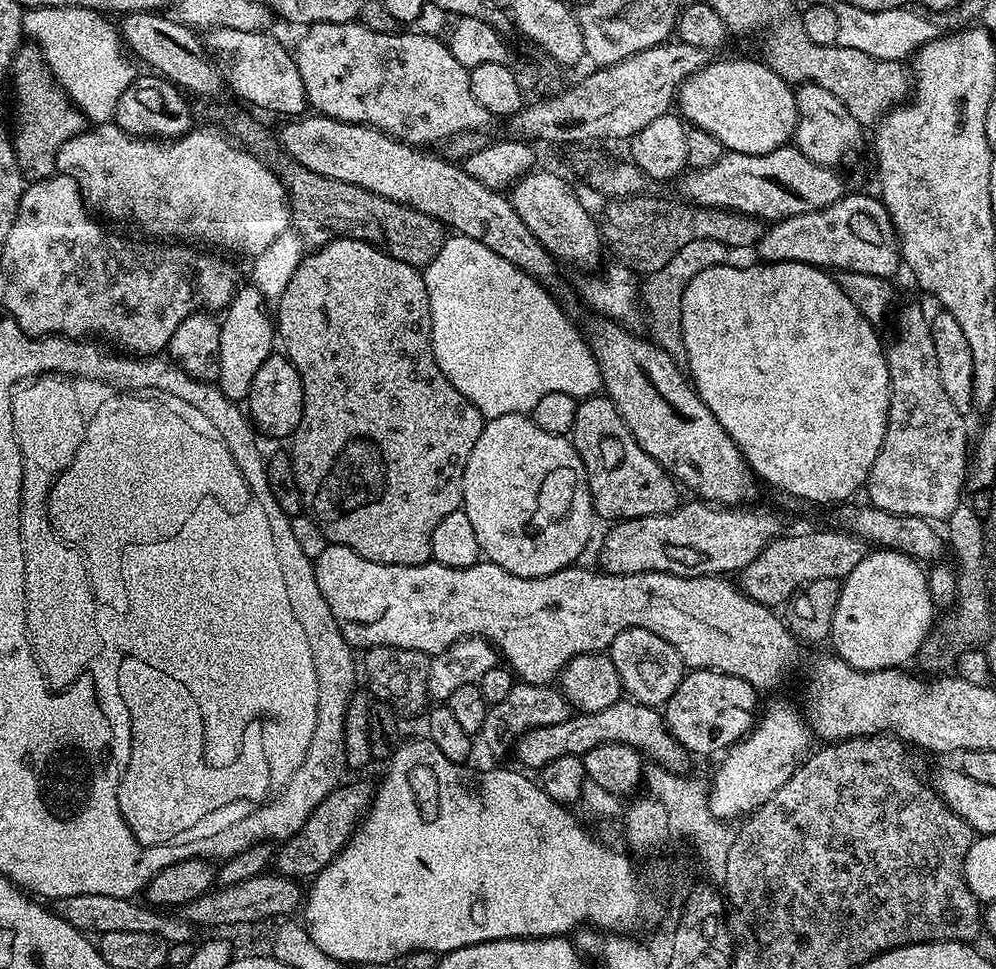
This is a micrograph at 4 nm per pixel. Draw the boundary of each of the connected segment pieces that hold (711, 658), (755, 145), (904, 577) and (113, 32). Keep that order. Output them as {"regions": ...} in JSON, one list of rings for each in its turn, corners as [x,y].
{"regions":[[[[331,542],[326,544],[322,554],[316,558],[314,567],[318,578],[318,590],[322,590],[322,598],[326,598],[326,602],[330,606],[330,614],[334,614],[334,618],[338,622],[338,630],[342,630],[342,638],[346,638],[346,642],[352,645],[353,649],[367,650],[376,648],[380,644],[385,644],[391,648],[427,652],[429,657],[433,658],[450,647],[452,643],[456,643],[464,637],[483,637],[503,657],[507,667],[511,668],[513,673],[526,684],[551,685],[559,677],[561,670],[575,656],[581,656],[587,652],[603,653],[612,645],[614,638],[618,638],[618,634],[622,634],[622,630],[627,628],[650,630],[654,634],[658,634],[658,638],[670,642],[670,646],[674,646],[674,650],[678,650],[685,669],[705,668],[711,672],[721,672],[727,676],[742,678],[746,682],[750,682],[750,686],[754,686],[758,690],[774,687],[779,682],[780,675],[796,660],[796,644],[798,645],[798,640],[797,637],[793,636],[792,629],[788,627],[787,623],[781,617],[779,620],[772,613],[775,611],[769,605],[754,602],[750,597],[745,596],[733,581],[732,584],[728,581],[731,579],[724,576],[671,576],[665,572],[643,572],[642,574],[630,574],[629,576],[610,576],[603,570],[591,572],[588,568],[580,568],[581,566],[560,568],[557,572],[539,576],[515,576],[506,570],[502,570],[502,566],[491,562],[477,562],[469,568],[451,568],[435,562],[426,564],[379,564],[362,558],[362,554],[358,554],[353,548],[347,548],[345,544],[333,544]]],[[[763,59],[716,60],[693,72],[678,89],[678,112],[691,127],[700,128],[706,134],[718,138],[730,152],[757,156],[770,154],[785,147],[796,135],[796,93],[793,85],[774,74]]],[[[872,550],[868,555],[862,558],[862,562],[858,562],[858,566],[854,566],[854,570],[850,570],[850,574],[843,577],[840,586],[840,597],[836,603],[834,610],[834,618],[832,619],[832,635],[830,637],[830,644],[833,644],[835,655],[847,662],[851,668],[857,668],[863,672],[880,672],[883,668],[898,668],[908,663],[915,657],[923,646],[925,640],[928,639],[928,633],[933,631],[934,620],[932,624],[932,612],[934,613],[934,605],[930,598],[930,590],[928,589],[928,574],[927,571],[912,557],[905,552],[894,552],[891,550]]],[[[29,8],[24,13],[24,36],[34,41],[57,84],[68,94],[68,99],[92,122],[108,122],[116,115],[116,103],[131,88],[134,79],[132,64],[124,57],[121,37],[105,13],[95,8]]]]}

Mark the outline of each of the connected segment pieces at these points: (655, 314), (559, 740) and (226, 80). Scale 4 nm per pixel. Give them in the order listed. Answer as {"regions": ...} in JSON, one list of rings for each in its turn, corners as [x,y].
{"regions":[[[[695,240],[678,250],[662,270],[651,273],[648,280],[639,285],[638,300],[642,305],[642,316],[648,319],[648,332],[653,344],[664,352],[670,353],[674,358],[684,356],[684,343],[682,342],[682,294],[686,286],[690,286],[690,278],[694,274],[702,274],[702,270],[712,268],[714,265],[729,259],[730,249],[726,244],[719,244],[716,240]]],[[[621,698],[614,702],[614,706],[606,706],[606,710],[573,714],[566,722],[554,722],[550,726],[532,728],[516,741],[514,753],[516,752],[517,762],[525,764],[520,766],[539,770],[554,762],[554,758],[582,758],[587,752],[603,744],[629,744],[653,764],[660,764],[663,768],[681,774],[689,771],[690,753],[668,732],[663,715],[653,705],[638,704],[631,698]]],[[[225,28],[211,29],[203,37],[204,46],[208,55],[212,57],[213,64],[220,71],[223,83],[232,87],[233,92],[241,96],[253,109],[261,108],[264,112],[277,112],[280,118],[299,118],[305,115],[309,107],[306,86],[302,82],[302,74],[298,74],[296,57],[288,52],[268,32],[251,32],[250,30],[226,30]]]]}

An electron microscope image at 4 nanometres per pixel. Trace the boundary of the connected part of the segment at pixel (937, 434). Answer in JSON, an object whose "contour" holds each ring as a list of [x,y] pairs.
{"contour":[[[908,304],[900,312],[900,317],[896,320],[896,337],[889,343],[886,348],[888,358],[888,373],[890,374],[890,406],[888,407],[888,425],[886,426],[886,434],[882,438],[882,446],[878,450],[878,458],[874,458],[874,466],[868,475],[868,483],[866,485],[867,499],[873,508],[881,508],[890,514],[898,514],[899,516],[917,516],[923,520],[931,520],[933,522],[947,521],[949,516],[954,514],[954,510],[958,506],[960,497],[963,493],[966,483],[966,477],[970,472],[970,440],[968,444],[968,428],[964,425],[966,420],[965,413],[954,410],[954,402],[950,402],[946,390],[942,390],[942,378],[938,374],[938,354],[934,350],[934,338],[932,337],[932,326],[929,317],[924,317],[924,312],[916,304]]]}

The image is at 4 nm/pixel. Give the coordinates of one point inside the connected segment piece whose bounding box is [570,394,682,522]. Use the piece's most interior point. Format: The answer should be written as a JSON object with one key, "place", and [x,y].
{"place":[625,483]}

